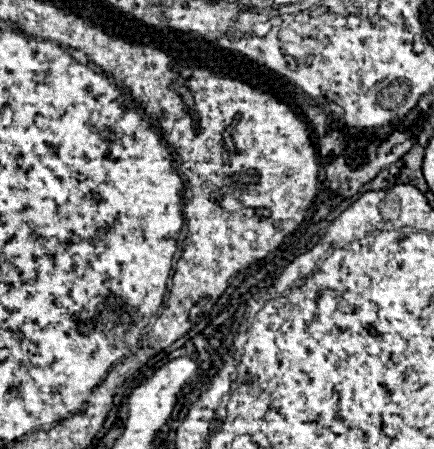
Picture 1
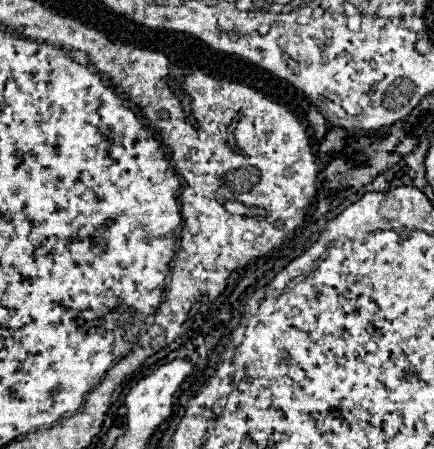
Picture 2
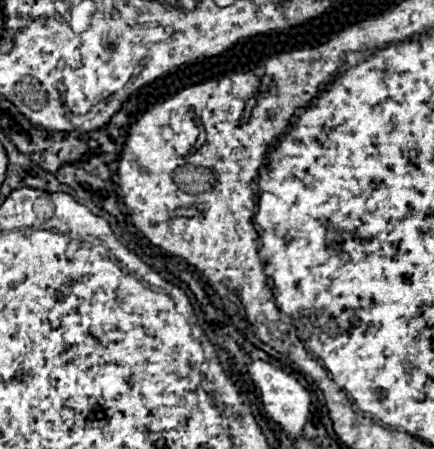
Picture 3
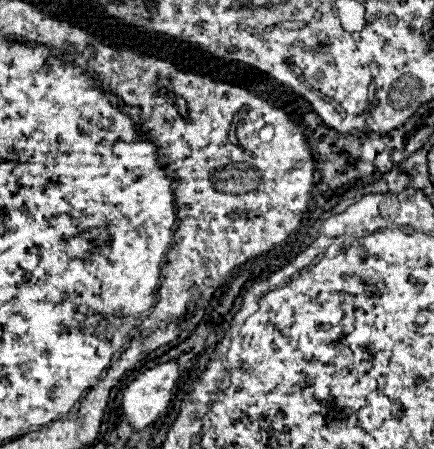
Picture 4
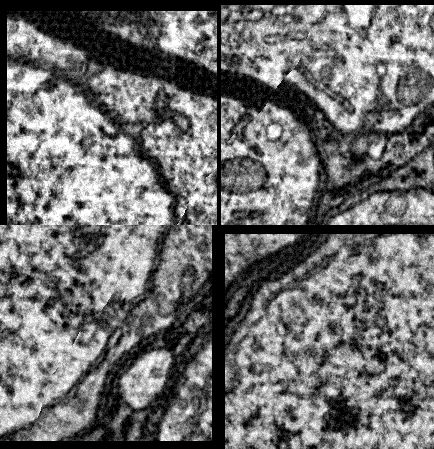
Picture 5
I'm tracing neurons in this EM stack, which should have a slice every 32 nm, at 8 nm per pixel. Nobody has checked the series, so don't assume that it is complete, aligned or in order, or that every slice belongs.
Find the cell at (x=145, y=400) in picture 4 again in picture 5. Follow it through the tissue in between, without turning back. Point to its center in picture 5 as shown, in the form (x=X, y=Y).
(x=149, y=376)

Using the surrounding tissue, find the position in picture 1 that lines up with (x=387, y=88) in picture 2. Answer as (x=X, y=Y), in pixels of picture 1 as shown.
(x=387, y=88)

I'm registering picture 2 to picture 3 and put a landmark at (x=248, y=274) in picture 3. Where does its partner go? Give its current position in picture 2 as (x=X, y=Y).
(x=185, y=274)

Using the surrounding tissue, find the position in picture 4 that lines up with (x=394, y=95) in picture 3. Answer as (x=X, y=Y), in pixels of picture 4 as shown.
(x=39, y=95)

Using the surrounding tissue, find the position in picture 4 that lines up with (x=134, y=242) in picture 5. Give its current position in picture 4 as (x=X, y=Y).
(x=143, y=244)

